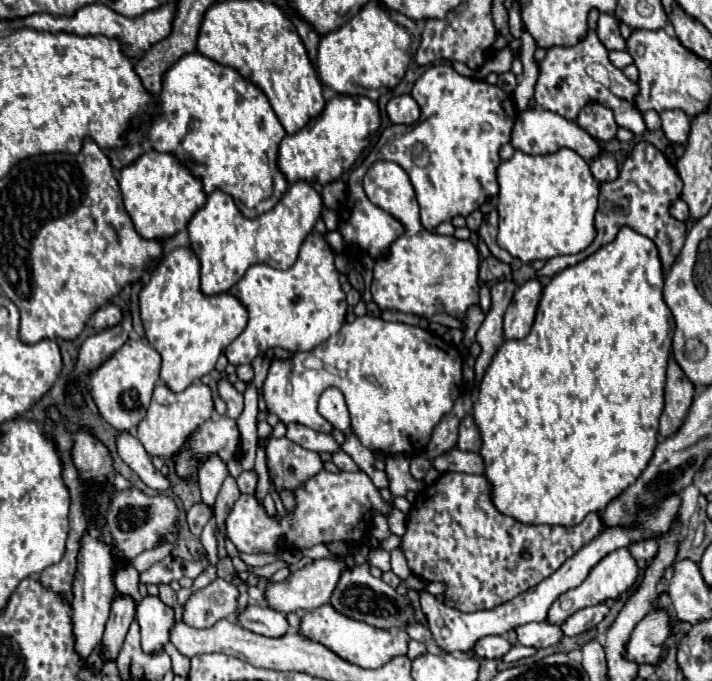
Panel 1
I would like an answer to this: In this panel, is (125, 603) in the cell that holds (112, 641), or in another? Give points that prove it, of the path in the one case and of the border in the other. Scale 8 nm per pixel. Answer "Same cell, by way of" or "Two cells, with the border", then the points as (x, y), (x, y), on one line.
Same cell, by way of (127, 618)

